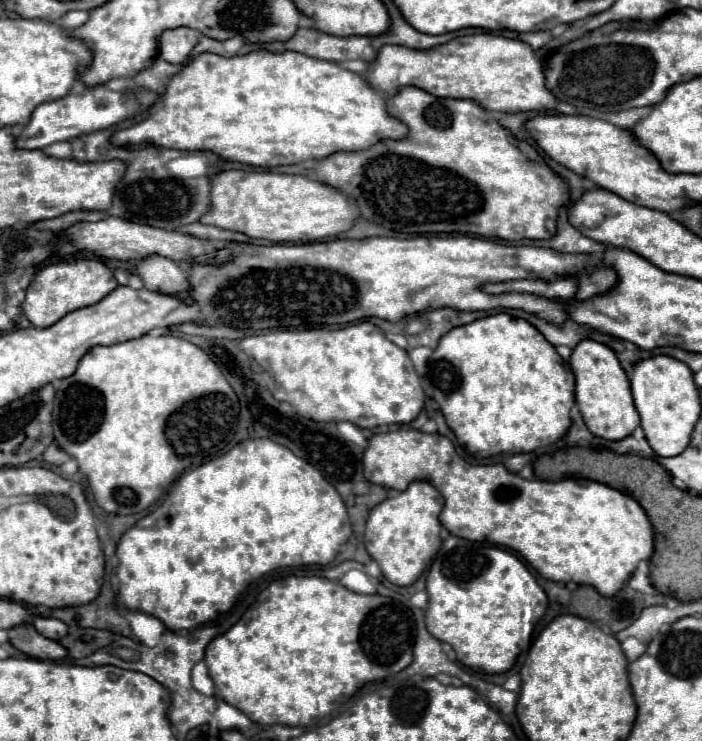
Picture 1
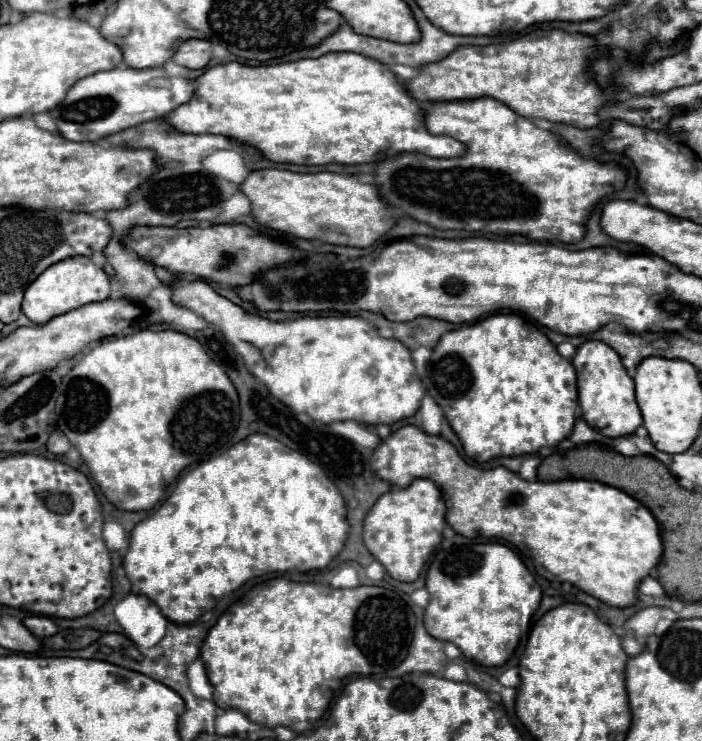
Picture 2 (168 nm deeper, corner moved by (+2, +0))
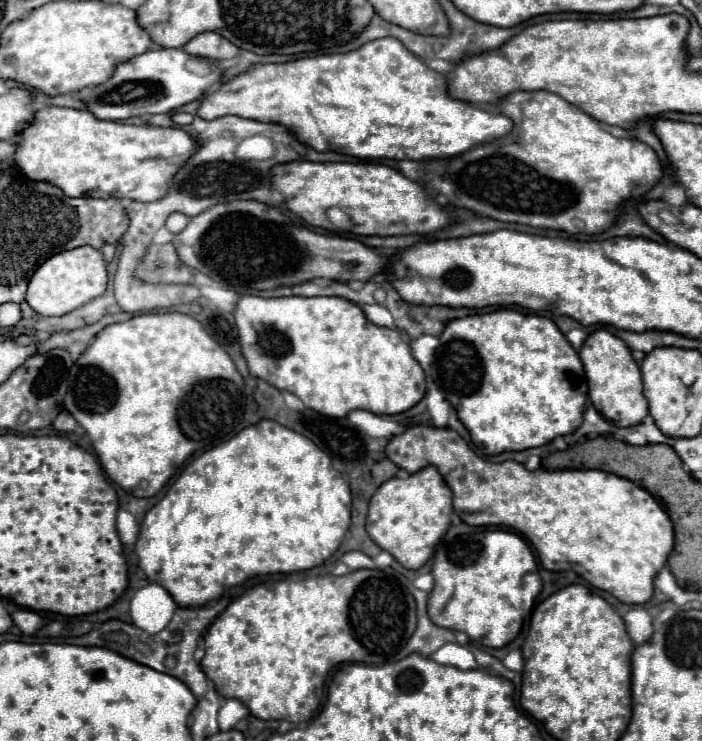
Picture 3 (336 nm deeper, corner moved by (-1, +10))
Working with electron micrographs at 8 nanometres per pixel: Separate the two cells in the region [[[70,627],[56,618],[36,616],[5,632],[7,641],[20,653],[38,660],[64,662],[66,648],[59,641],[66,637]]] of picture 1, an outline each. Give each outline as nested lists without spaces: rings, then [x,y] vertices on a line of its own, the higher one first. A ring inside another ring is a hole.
[[[41,615],[31,618],[30,622],[34,626],[34,629],[42,634],[43,637],[55,641],[60,641],[66,637],[70,629],[70,627],[61,620],[52,617],[46,618]]]
[[[30,621],[19,624],[5,632],[7,641],[10,642],[20,653],[38,660],[52,660],[64,662],[68,657],[66,648],[59,641],[43,637]]]

